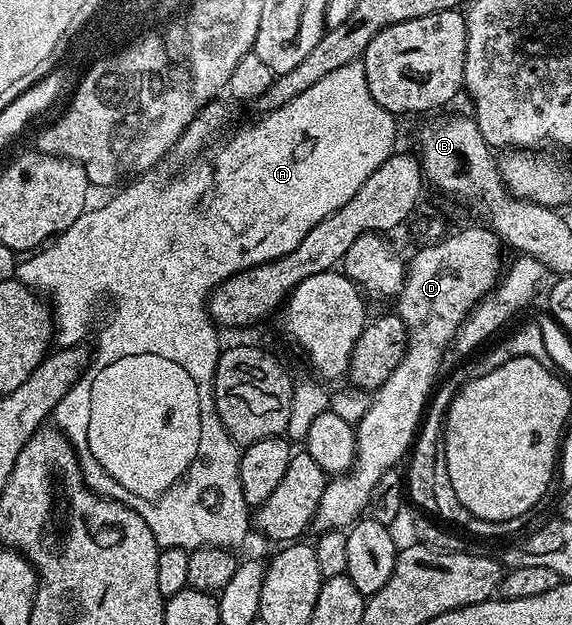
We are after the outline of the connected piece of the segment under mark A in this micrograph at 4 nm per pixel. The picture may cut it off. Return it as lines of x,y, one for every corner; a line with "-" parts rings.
361,61
349,62
342,68
336,68
336,72
328,72
328,76
316,80
312,88
300,92
296,100
268,111
257,119
259,122
236,131
223,146
215,148
211,158
201,158
202,145
205,144
206,137
216,133
226,118
226,110
220,103
218,100
207,102
198,111
198,117
192,119
184,133
179,136
172,151
175,164
182,166
178,174
169,178
166,174
158,174
159,172
143,173
138,176
142,178
136,179
131,186
124,187
115,198
108,199
103,206
98,206
95,210
94,207
87,208
76,220
76,224
69,226
63,234
57,235
53,241
43,245
37,252
23,257
16,271
17,281
23,282
35,292
41,292
48,299
52,307
54,332
59,347
85,343
87,341
85,338
89,334
102,330
98,334
98,351
96,349
93,351
86,371
79,376
77,384
66,393
64,400
60,400
52,415
53,425
66,435
66,439
73,444
78,454
78,463
82,475
86,477
86,485
103,496
115,498
116,501
125,502
127,506
132,507
144,520
144,524
152,528
152,536
159,547
177,548
187,552
199,550
202,546
235,548
234,546
240,545
245,540
246,533
252,530
251,507
247,506
241,490
232,488
232,466
231,463
230,466
226,463
230,458
232,443
214,407
214,373
220,353
220,345
218,346
220,330
208,309
212,291
233,274
239,274
242,270
251,270
253,266
265,262
275,262
276,259
297,248
300,240
304,240
304,236
308,236
308,232
316,228
320,220
324,220
332,212
348,204
348,200
352,200
352,196
360,192
360,184
364,184
364,180
368,180
368,176
372,176
372,172
376,172
376,168
380,168
380,164
384,164
384,160
388,160
390,155
395,153
394,137
398,134
397,128
394,127
395,115
380,108
380,104
372,100
372,92
368,92
366,70
362,67

